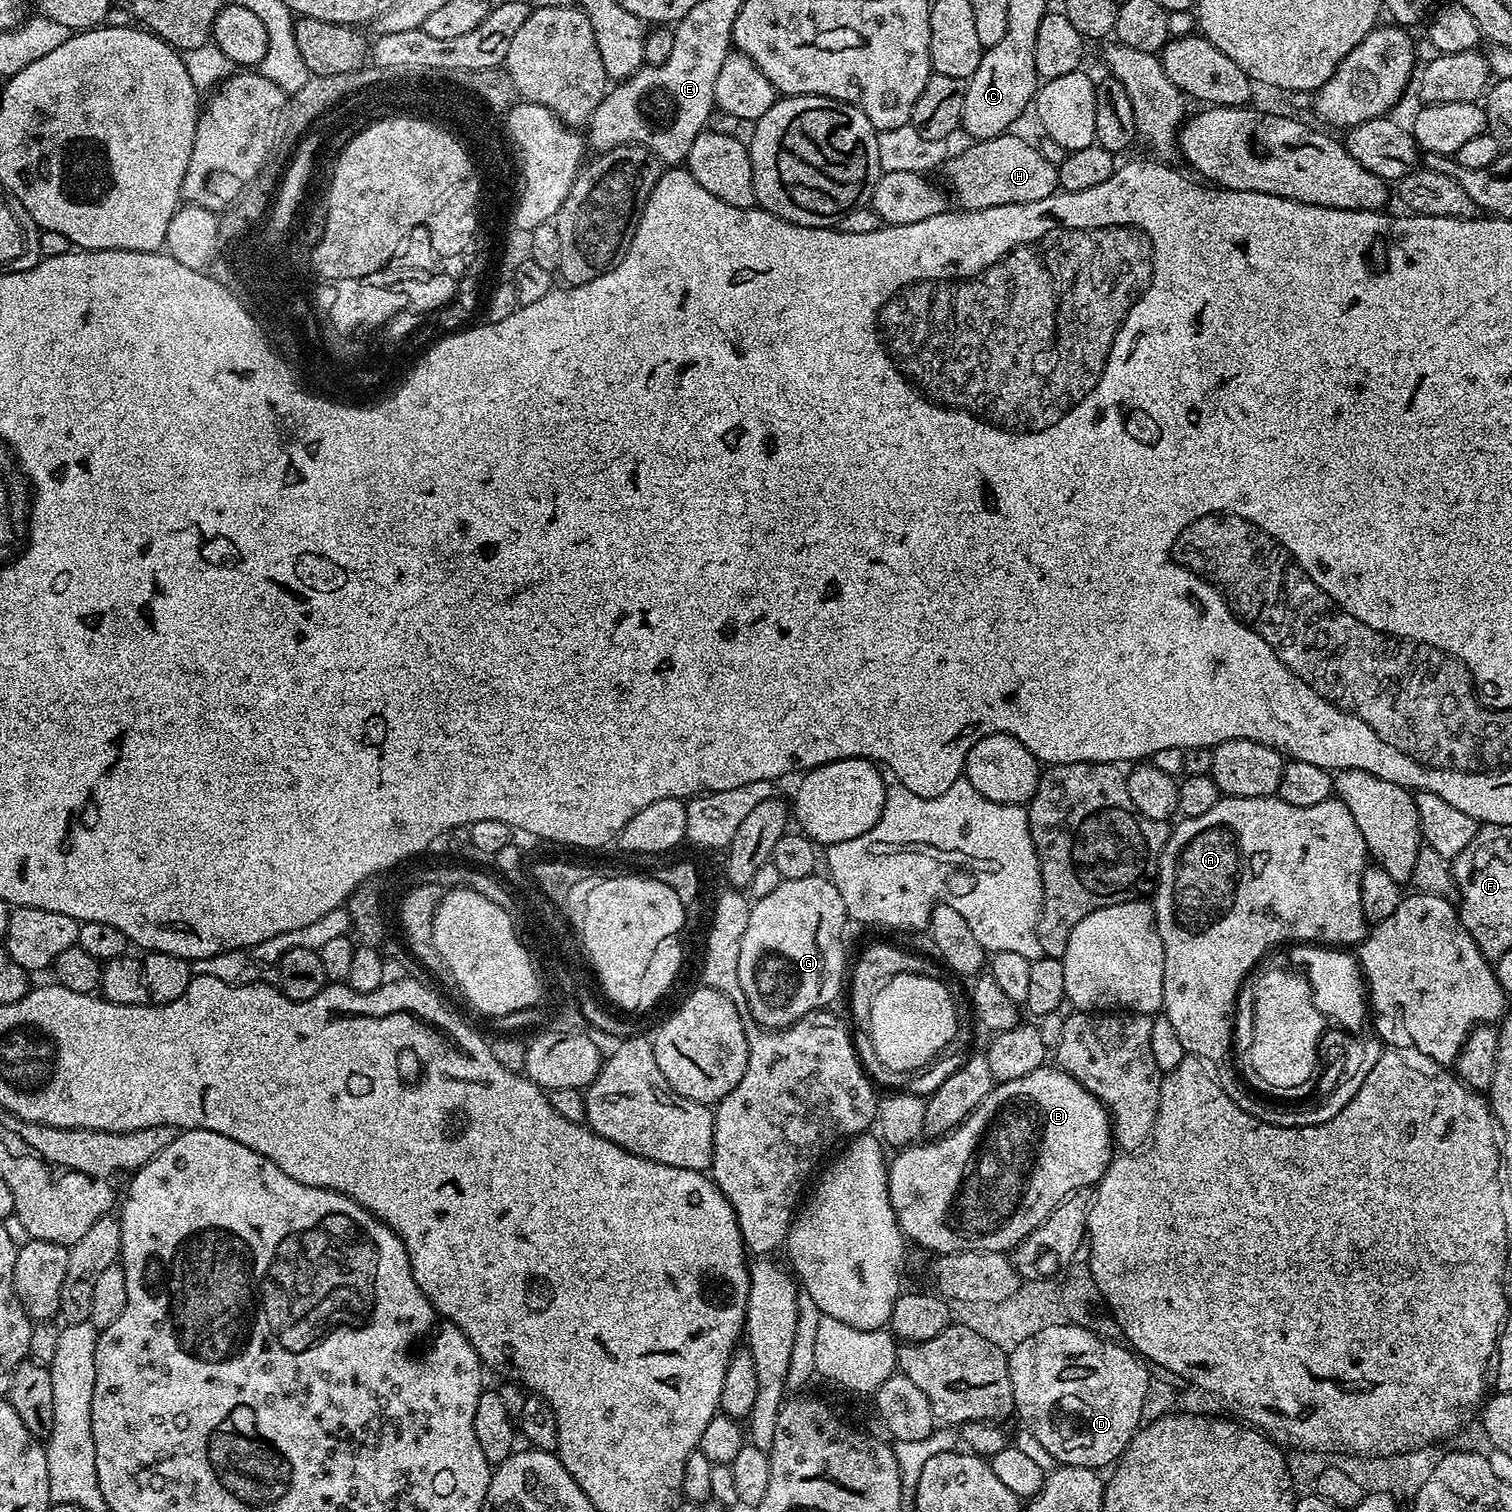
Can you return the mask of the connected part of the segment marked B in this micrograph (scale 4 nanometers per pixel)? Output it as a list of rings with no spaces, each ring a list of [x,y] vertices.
[[[1045,1066],[1026,1074],[1026,1078],[1014,1078],[1014,1082],[997,1083],[982,1102],[967,1116],[962,1123],[952,1131],[944,1133],[939,1138],[932,1138],[925,1142],[917,1142],[901,1148],[891,1157],[888,1164],[888,1197],[896,1211],[900,1229],[905,1237],[924,1248],[933,1248],[933,1253],[947,1254],[949,1252],[1003,1252],[1016,1247],[1020,1241],[1026,1239],[1043,1220],[1058,1207],[1066,1197],[1073,1192],[1082,1192],[1091,1189],[1100,1183],[1105,1170],[1114,1159],[1114,1137],[1112,1122],[1104,1103],[1090,1090],[1086,1090],[1069,1072],[1064,1072],[1059,1066]]]

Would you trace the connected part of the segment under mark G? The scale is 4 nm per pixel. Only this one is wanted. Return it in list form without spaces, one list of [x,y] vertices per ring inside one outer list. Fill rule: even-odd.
[[[813,874],[807,876],[806,878],[794,878],[793,880],[781,880],[780,885],[778,885],[771,894],[766,894],[766,898],[755,901],[755,903],[751,905],[750,922],[746,922],[746,934],[742,934],[742,942],[740,943],[740,949],[738,950],[738,982],[742,986],[742,994],[746,994],[746,1002],[750,1006],[750,1014],[763,1026],[763,1028],[770,1028],[773,1030],[788,1028],[794,1022],[798,1022],[806,1014],[827,1009],[829,1006],[832,1006],[832,1003],[834,1003],[839,996],[841,999],[842,989],[846,984],[846,964],[844,968],[844,927],[846,927],[848,923],[850,923],[850,917],[848,911],[846,910],[846,902],[842,902],[842,894],[838,894],[838,886],[834,886],[832,881],[829,880],[827,875],[824,874]]]

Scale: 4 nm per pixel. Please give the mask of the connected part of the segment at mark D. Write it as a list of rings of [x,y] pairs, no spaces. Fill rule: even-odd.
[[[1049,1328],[1048,1331],[1040,1332],[1040,1335],[1027,1339],[1017,1344],[1012,1351],[1008,1352],[1008,1365],[1010,1366],[1010,1382],[1014,1390],[1014,1412],[1022,1423],[1028,1427],[1028,1432],[1041,1445],[1043,1451],[1049,1452],[1053,1461],[1057,1465],[1069,1464],[1070,1466],[1082,1466],[1083,1468],[1095,1468],[1104,1470],[1104,1467],[1115,1465],[1119,1461],[1121,1449],[1123,1449],[1124,1441],[1128,1440],[1131,1435],[1132,1427],[1135,1427],[1136,1417],[1139,1415],[1140,1402],[1143,1400],[1143,1394],[1146,1392],[1146,1380],[1144,1372],[1140,1366],[1136,1364],[1128,1355],[1119,1348],[1112,1348],[1111,1345],[1101,1344],[1086,1332],[1081,1332],[1078,1328]]]

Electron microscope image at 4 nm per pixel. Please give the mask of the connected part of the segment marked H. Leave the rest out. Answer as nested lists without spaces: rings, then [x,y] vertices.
[[[1012,135],[969,143],[969,148],[962,149],[943,165],[947,187],[961,209],[977,212],[994,206],[1042,202],[1042,198],[1056,195],[1060,188],[1057,165],[1046,162],[1035,143]]]

